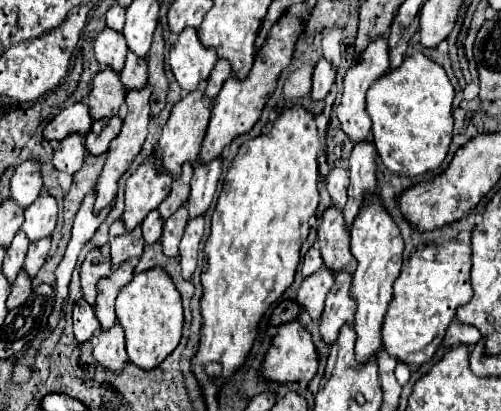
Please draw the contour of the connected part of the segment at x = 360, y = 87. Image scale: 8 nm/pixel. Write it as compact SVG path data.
M380 35L376 37L372 43L368 43L368 47L362 51L360 59L346 71L346 77L344 77L344 93L342 93L342 101L336 109L338 113L338 119L342 123L342 131L350 135L352 141L364 141L368 137L368 131L370 131L370 117L368 117L368 111L366 111L366 91L368 87L388 71L390 67L390 59L388 59L388 37L386 35Z

